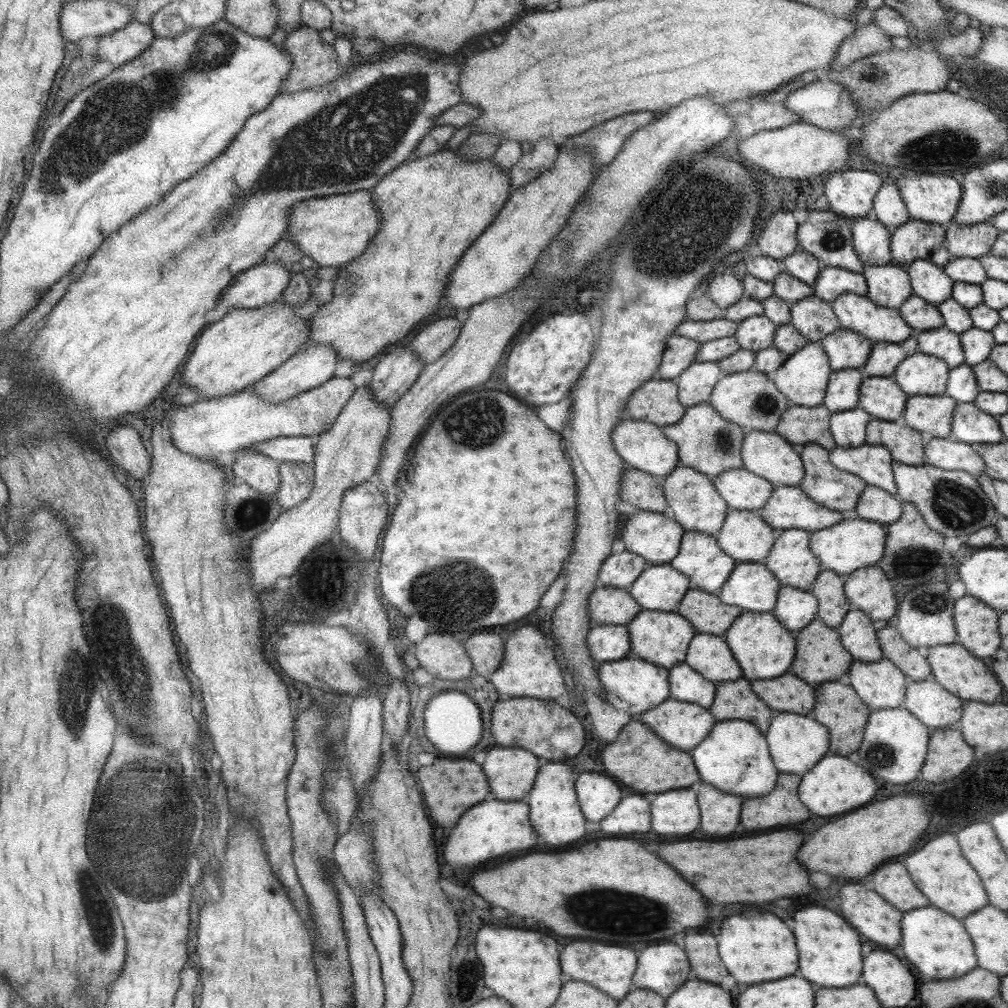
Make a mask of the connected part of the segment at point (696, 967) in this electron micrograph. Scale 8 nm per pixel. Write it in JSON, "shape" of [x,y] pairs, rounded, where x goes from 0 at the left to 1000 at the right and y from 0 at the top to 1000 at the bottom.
{"shape":[[[705,927],[680,929],[680,937],[677,937],[677,939],[688,964],[687,968],[709,976],[713,976],[717,968],[721,968],[721,962],[713,954],[711,937]]]}

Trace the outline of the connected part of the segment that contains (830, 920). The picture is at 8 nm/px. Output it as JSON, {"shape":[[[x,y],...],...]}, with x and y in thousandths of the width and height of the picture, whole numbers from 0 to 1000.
{"shape":[[[801,899],[799,903],[789,905],[789,937],[793,942],[793,964],[805,976],[816,980],[838,980],[850,974],[854,966],[854,944],[850,925],[828,905],[814,899]]]}

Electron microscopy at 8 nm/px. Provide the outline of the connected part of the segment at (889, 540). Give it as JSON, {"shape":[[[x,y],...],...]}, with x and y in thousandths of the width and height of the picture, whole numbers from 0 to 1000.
{"shape":[[[895,497],[894,504],[894,512],[879,521],[877,549],[874,556],[866,562],[872,562],[886,580],[898,581],[900,577],[900,581],[906,581],[916,576],[928,575],[930,566],[936,562],[937,532],[918,520],[907,500]]]}

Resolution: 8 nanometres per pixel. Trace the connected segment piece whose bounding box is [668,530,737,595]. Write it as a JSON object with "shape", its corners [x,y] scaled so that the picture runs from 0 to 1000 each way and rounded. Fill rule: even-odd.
{"shape":[[[683,526],[677,530],[673,549],[663,561],[683,573],[684,584],[712,590],[723,568],[729,563],[731,557],[721,552],[710,539],[709,531],[702,531],[690,526]]]}

